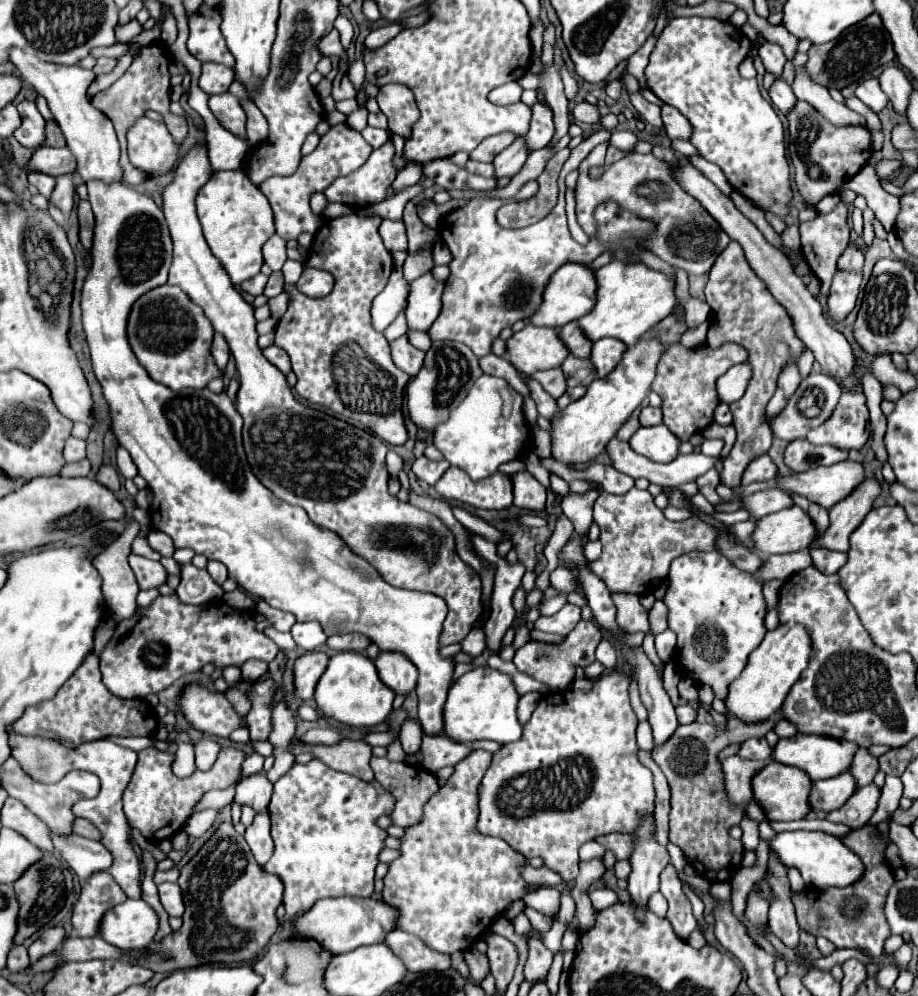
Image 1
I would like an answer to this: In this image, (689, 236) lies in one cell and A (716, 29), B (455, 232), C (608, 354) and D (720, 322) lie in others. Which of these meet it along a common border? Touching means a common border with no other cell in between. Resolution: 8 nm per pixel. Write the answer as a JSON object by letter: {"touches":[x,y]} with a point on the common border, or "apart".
{"A":"apart","B":{"touches":[590,151]},"C":"apart","D":{"touches":[718,255]}}

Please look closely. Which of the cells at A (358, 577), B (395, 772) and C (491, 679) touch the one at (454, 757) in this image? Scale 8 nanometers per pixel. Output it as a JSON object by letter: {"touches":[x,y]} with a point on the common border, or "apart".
{"A":{"touches":[432,735]},"B":{"touches":[427,769]},"C":{"touches":[455,741]}}

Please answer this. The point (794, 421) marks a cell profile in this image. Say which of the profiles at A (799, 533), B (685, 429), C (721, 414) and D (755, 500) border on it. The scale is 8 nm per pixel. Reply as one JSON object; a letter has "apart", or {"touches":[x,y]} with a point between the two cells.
{"A":"apart","B":"apart","C":"apart","D":"apart"}

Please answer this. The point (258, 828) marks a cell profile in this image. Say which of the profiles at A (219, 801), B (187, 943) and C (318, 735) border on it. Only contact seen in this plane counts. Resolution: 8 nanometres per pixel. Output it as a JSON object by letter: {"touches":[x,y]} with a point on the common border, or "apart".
{"A":"apart","B":{"touches":[251,852]},"C":"apart"}

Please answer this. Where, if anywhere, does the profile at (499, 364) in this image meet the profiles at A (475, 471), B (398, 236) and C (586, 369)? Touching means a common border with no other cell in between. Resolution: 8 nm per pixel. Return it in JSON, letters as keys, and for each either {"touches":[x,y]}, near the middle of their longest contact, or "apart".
{"A":{"touches":[505,381]},"B":"apart","C":"apart"}

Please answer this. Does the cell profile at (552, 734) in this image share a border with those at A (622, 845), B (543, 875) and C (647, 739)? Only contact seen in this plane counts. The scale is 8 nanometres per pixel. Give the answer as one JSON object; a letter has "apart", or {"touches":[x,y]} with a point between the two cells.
{"A":{"touches":[612,833]},"B":{"touches":[556,872]},"C":{"touches":[635,736]}}

